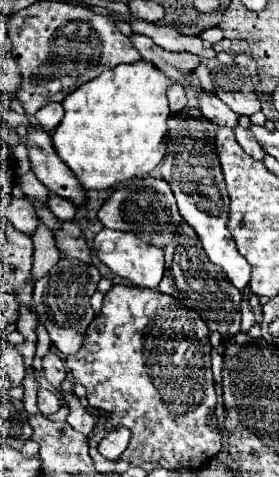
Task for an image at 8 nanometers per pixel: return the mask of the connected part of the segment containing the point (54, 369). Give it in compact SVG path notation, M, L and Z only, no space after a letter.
M51 345L51 349L47 351L47 355L43 357L43 371L45 371L47 381L49 381L55 389L61 389L61 381L65 379L65 365L63 365L61 357L57 357L53 345Z

